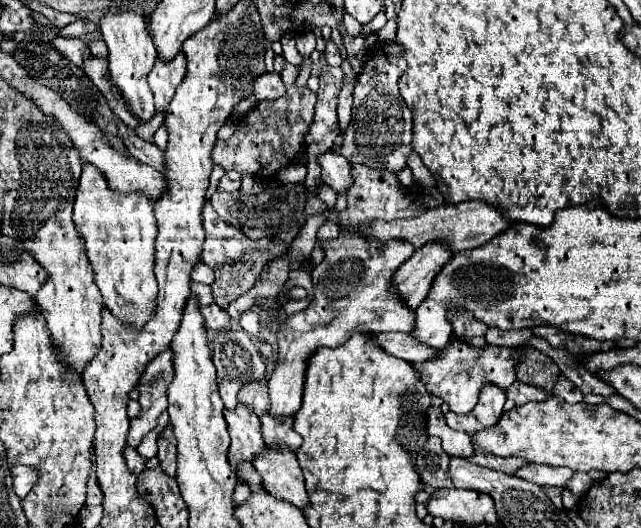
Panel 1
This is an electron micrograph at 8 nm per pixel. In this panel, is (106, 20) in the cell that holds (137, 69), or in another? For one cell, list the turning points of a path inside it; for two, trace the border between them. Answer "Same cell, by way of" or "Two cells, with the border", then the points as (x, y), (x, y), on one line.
Same cell, by way of (142, 62), (129, 35)

